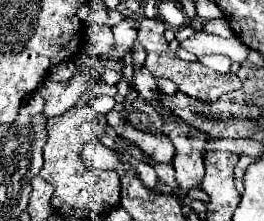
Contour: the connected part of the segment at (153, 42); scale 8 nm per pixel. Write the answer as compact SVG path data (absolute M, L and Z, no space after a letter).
M143 17L137 25L137 31L139 31L139 43L145 47L147 51L147 59L145 59L145 69L153 75L153 77L165 77L165 79L171 79L177 83L179 91L193 97L193 99L205 99L205 101L211 101L211 99L219 99L221 95L225 93L231 93L235 89L241 89L243 83L241 79L235 75L235 73L217 73L209 67L205 67L203 63L189 63L189 61L183 61L179 57L175 57L169 49L169 43L165 41L165 29L167 25L161 21L161 19L147 19Z

